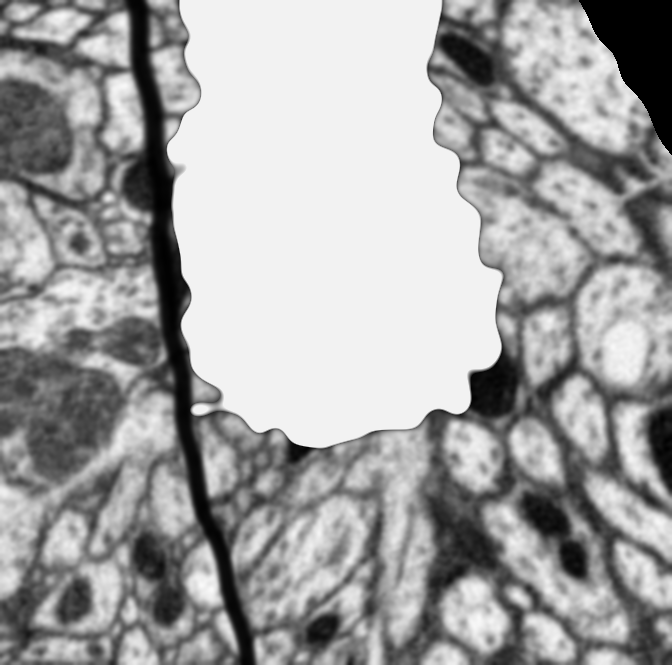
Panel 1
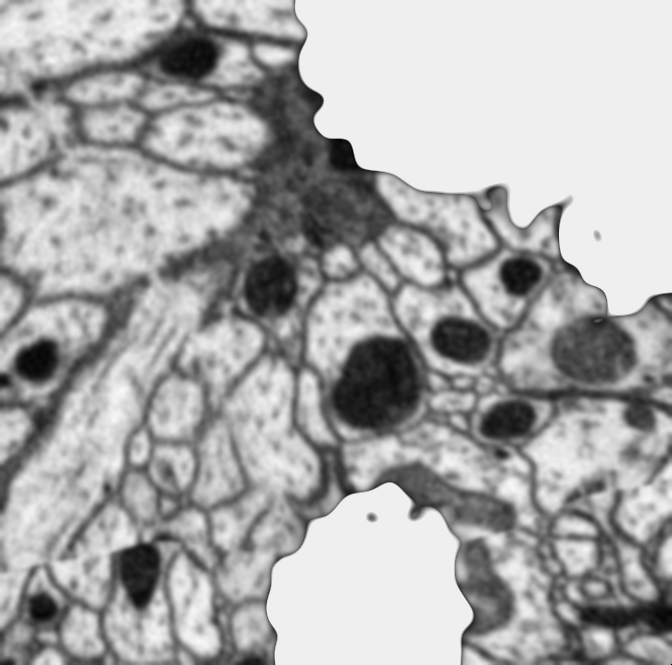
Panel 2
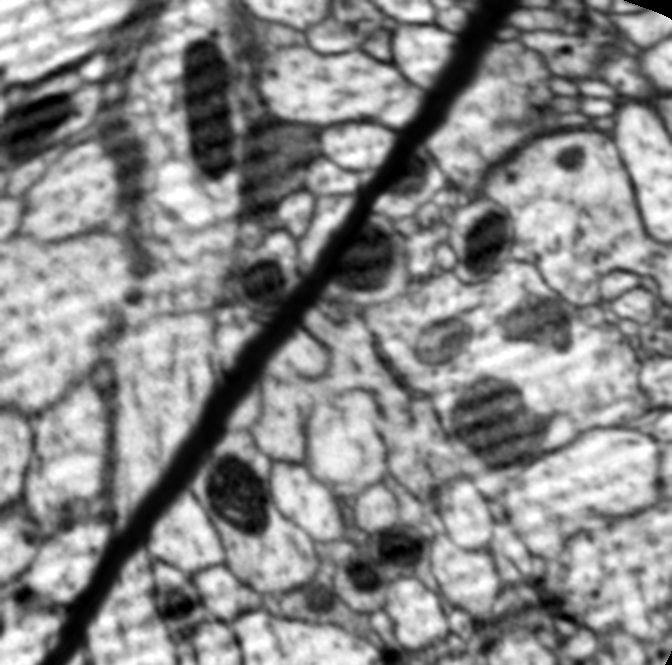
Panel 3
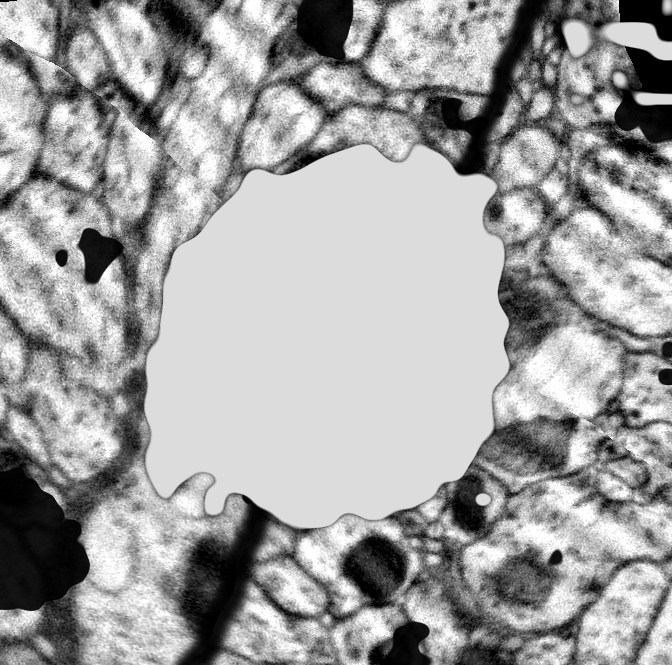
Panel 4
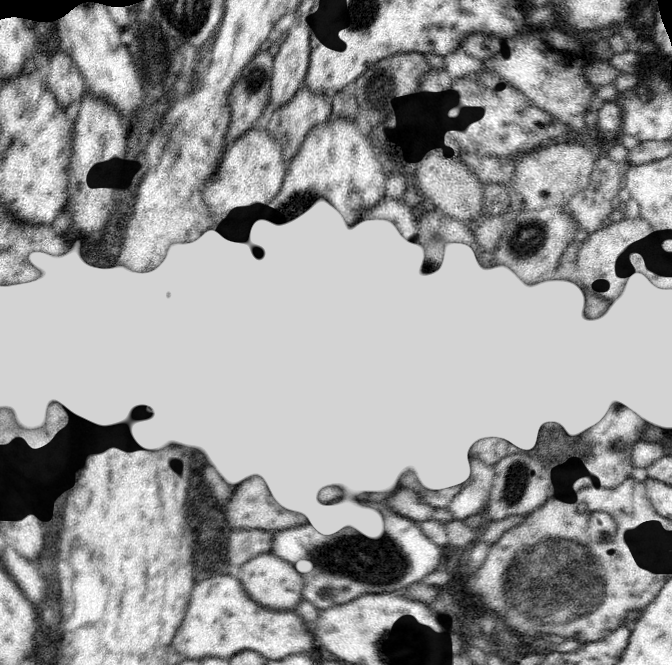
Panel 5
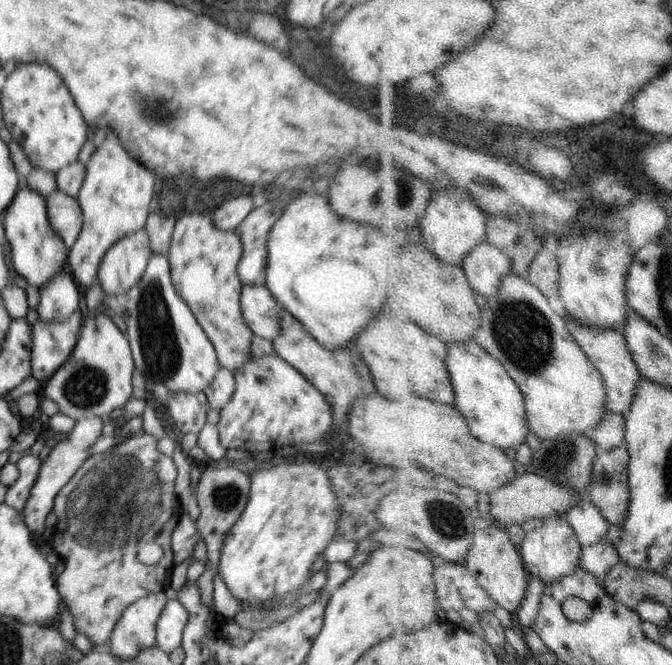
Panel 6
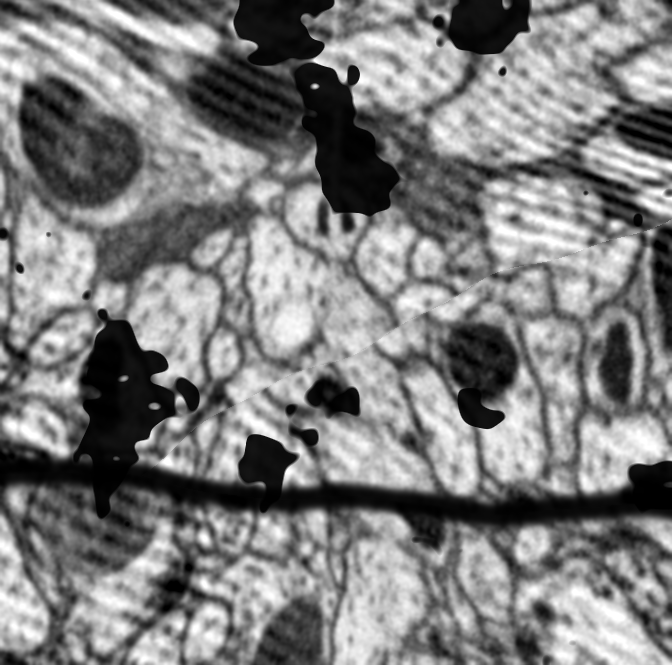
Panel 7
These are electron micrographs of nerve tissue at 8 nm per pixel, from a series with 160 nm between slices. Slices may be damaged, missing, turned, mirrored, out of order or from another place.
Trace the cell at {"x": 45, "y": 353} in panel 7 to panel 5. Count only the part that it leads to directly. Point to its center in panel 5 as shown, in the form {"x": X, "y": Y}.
{"x": 274, "y": 582}

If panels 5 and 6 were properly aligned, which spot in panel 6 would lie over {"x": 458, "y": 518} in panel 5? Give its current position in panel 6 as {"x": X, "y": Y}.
{"x": 201, "y": 438}

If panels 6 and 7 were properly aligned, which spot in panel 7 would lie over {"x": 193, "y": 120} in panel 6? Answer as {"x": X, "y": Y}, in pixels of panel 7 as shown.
{"x": 122, "y": 166}

